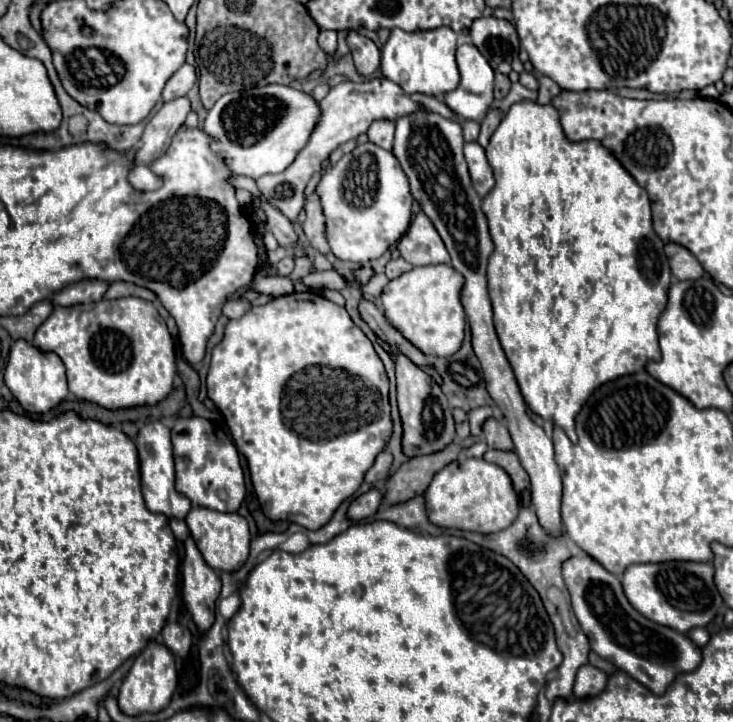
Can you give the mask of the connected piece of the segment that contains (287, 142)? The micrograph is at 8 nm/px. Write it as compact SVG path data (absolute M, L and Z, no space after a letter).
M264 85L240 93L222 95L208 111L204 131L214 139L214 151L226 151L226 163L234 175L248 175L258 179L266 173L284 171L308 143L310 131L314 131L322 109L318 101L300 89L290 85Z

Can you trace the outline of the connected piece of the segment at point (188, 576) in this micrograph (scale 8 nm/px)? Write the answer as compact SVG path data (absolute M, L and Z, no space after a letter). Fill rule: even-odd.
M192 537L184 541L186 557L182 563L182 597L200 631L214 623L214 605L220 595L220 577L204 561Z

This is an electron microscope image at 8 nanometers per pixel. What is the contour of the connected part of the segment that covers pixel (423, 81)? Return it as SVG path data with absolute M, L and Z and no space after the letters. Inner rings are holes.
M436 27L430 31L402 31L392 29L388 41L382 47L380 69L386 79L398 79L398 85L406 93L426 93L442 97L460 83L460 73L456 67L456 33L450 27Z

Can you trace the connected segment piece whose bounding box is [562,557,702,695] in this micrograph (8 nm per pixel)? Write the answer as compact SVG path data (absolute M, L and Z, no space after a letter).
M572 557L564 563L562 575L572 597L574 615L590 639L590 647L616 669L626 671L642 685L660 695L676 675L694 671L702 661L700 647L696 647L686 635L658 625L640 615L622 593L622 585L616 575L608 573L600 563L590 557Z

